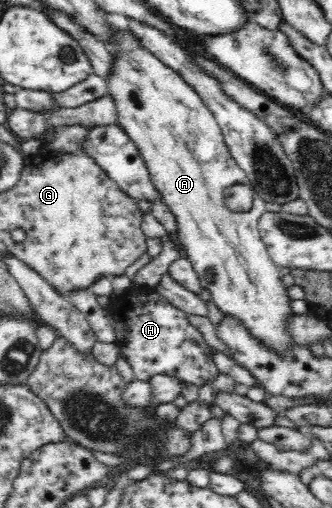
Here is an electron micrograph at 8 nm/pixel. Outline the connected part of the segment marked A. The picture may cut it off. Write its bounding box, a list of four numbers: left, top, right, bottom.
[103,29,293,350]

